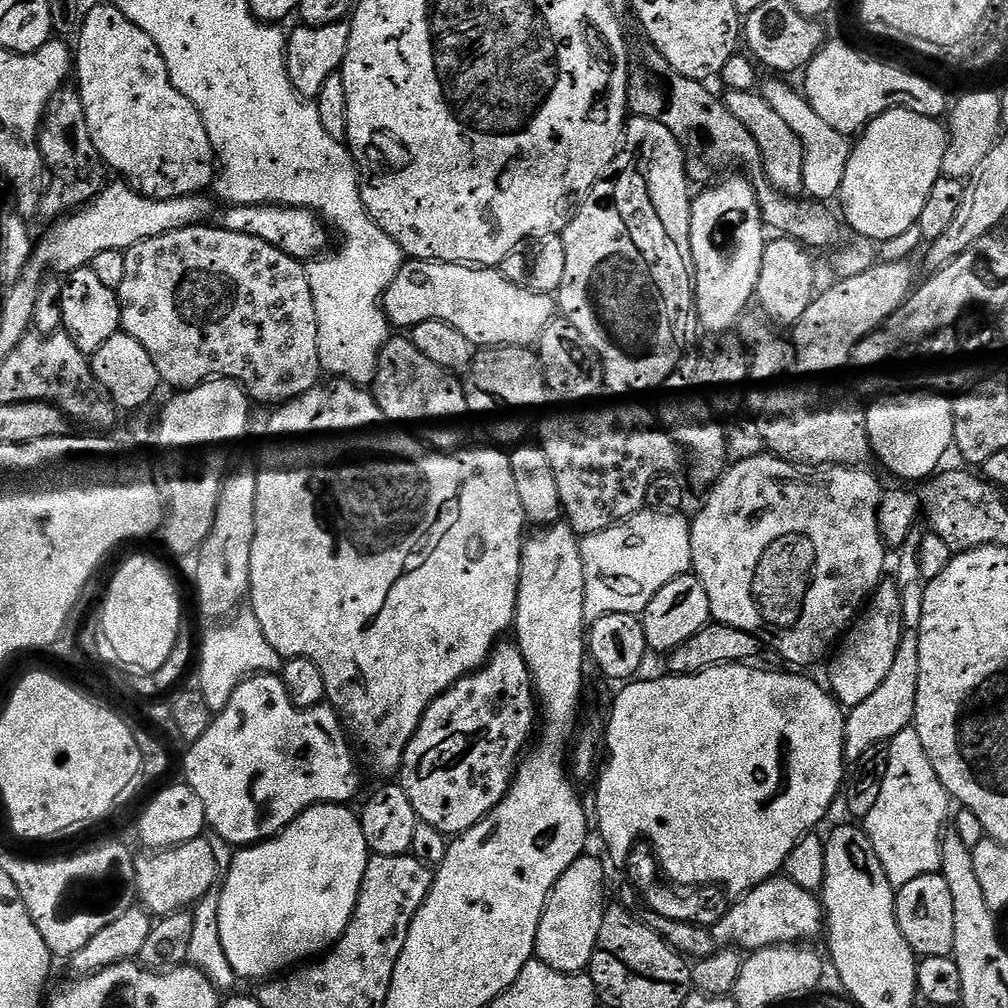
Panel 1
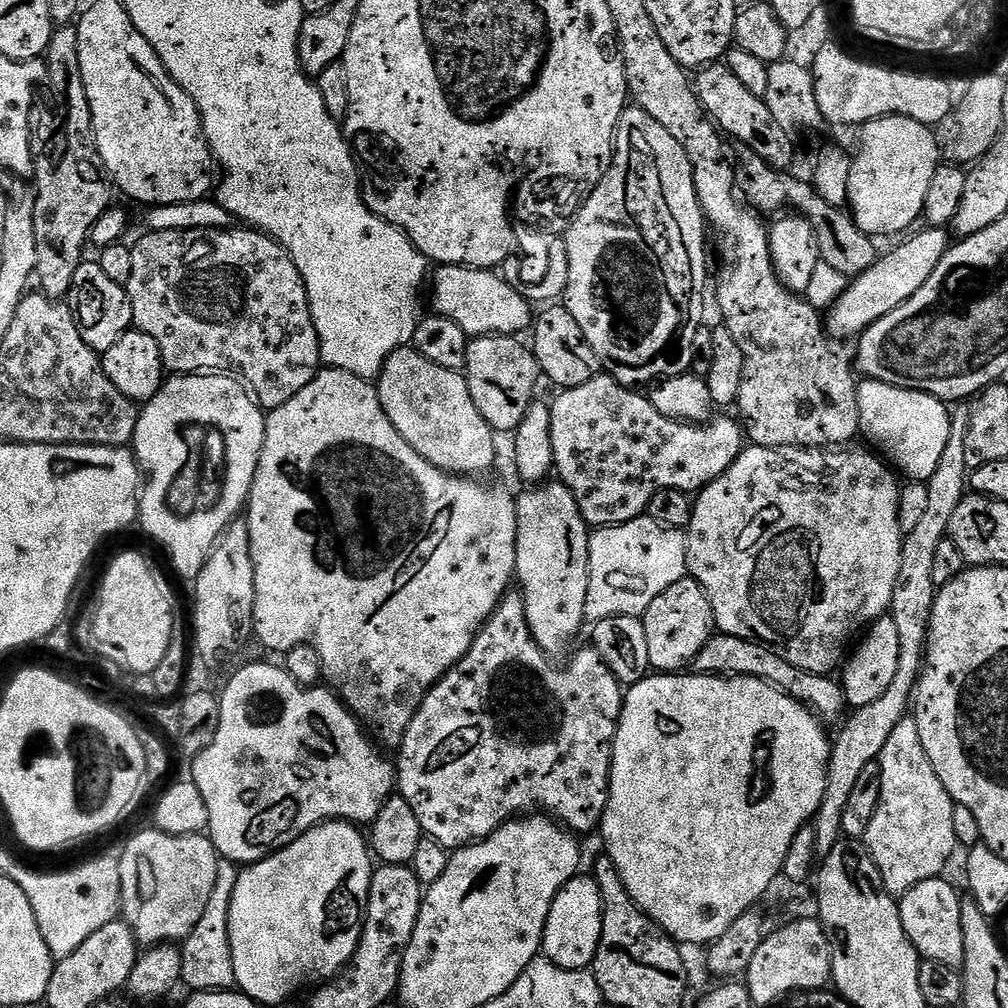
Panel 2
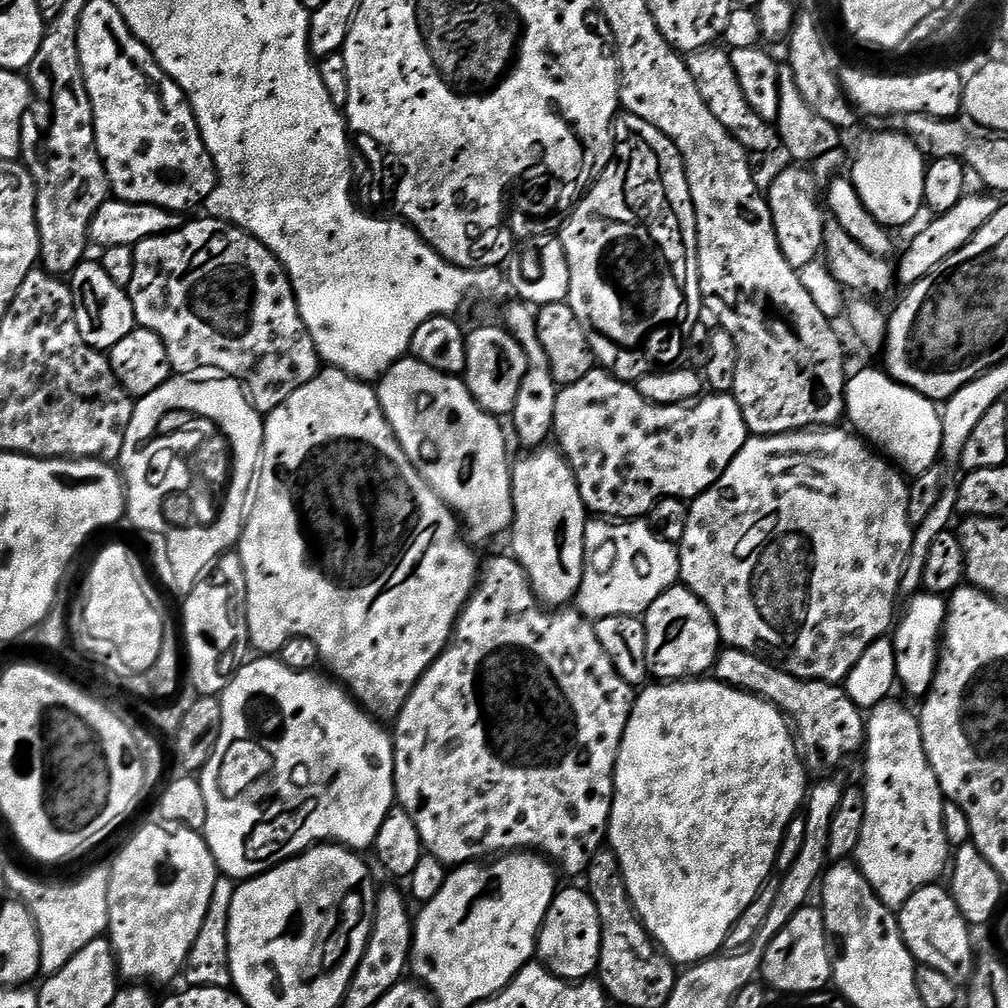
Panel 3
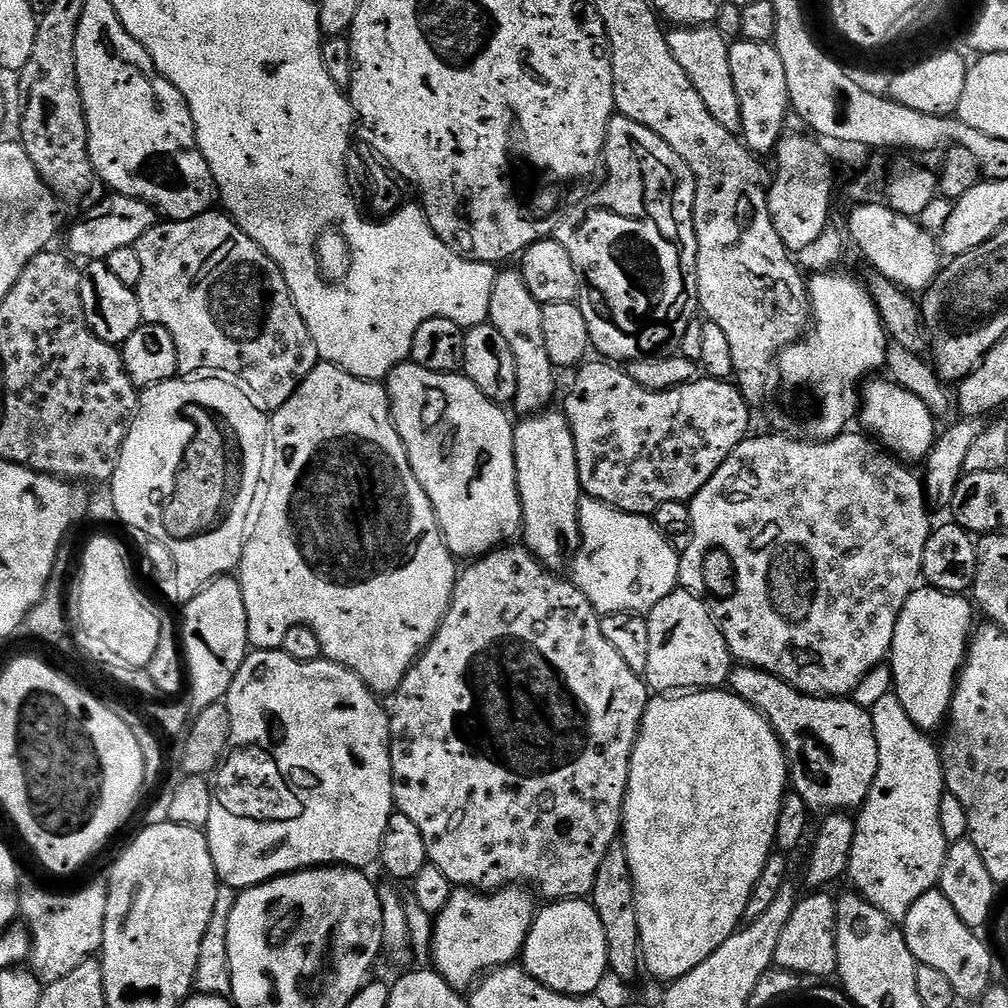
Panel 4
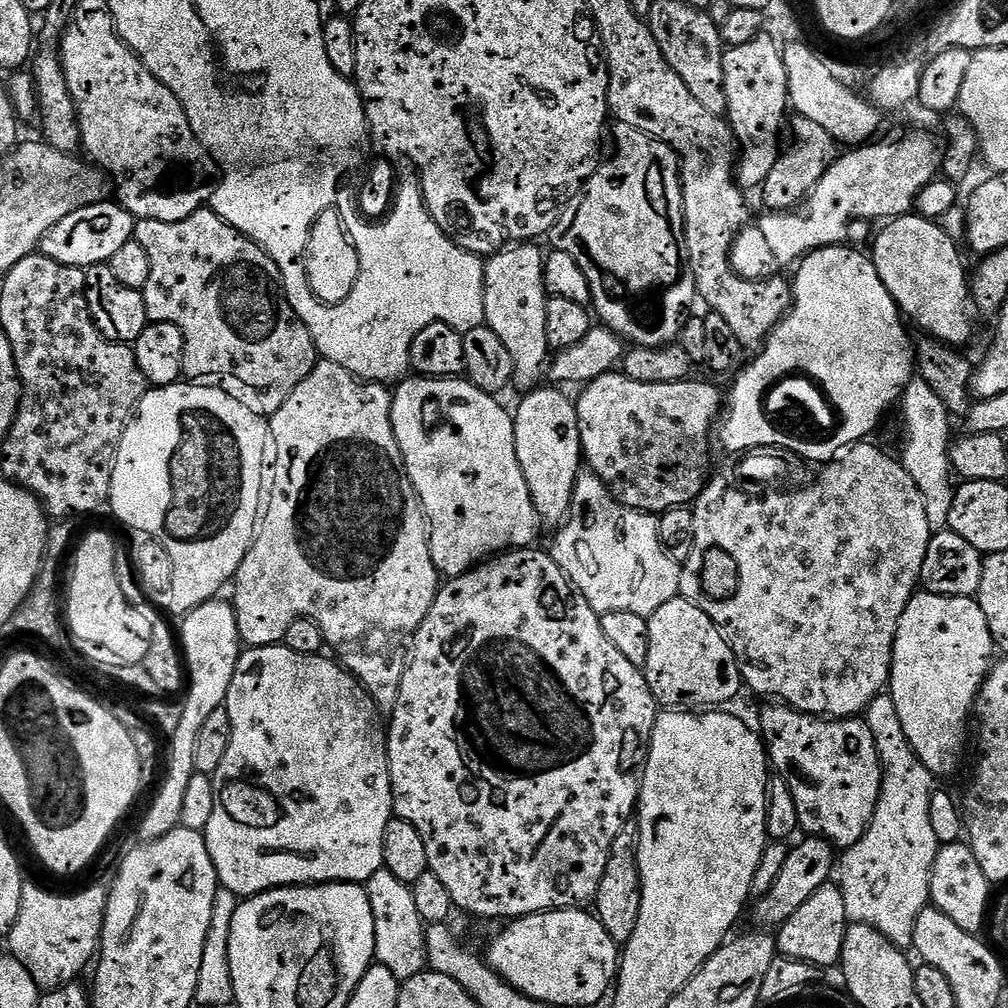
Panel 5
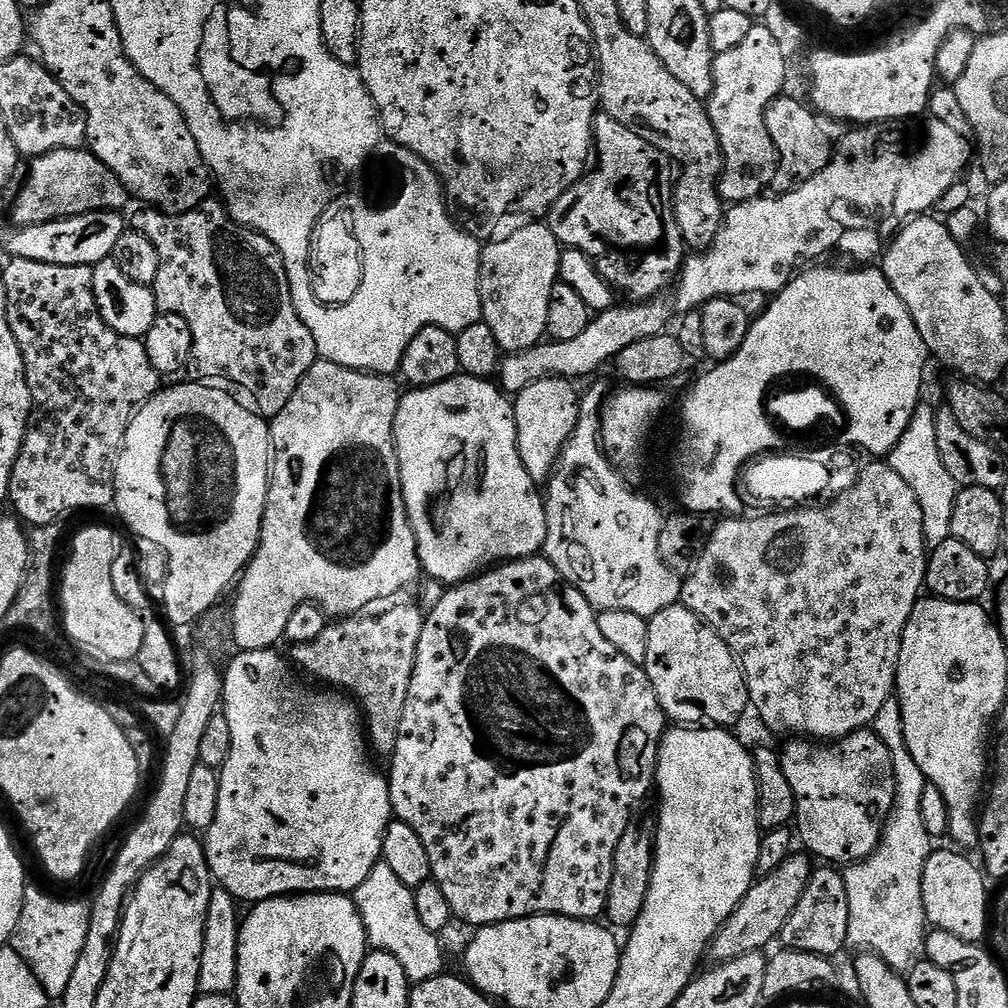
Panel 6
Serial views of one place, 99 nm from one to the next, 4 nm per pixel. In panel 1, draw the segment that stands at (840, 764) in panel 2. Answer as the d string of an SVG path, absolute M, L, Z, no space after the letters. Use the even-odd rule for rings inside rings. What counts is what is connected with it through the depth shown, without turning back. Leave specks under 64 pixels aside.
M914 530L906 538L904 547L899 549L900 561L896 564L896 577L894 583L898 590L898 598L902 598L902 618L904 619L905 630L900 639L898 654L894 654L894 663L886 678L878 685L878 690L866 698L866 702L858 702L858 706L847 709L844 717L844 758L845 761L855 762L870 750L870 746L879 744L887 745L902 730L913 727L916 718L916 699L918 698L918 631L922 622L922 598L924 597L924 586L926 581L922 578L922 566L918 566L918 550L920 549L921 533Z

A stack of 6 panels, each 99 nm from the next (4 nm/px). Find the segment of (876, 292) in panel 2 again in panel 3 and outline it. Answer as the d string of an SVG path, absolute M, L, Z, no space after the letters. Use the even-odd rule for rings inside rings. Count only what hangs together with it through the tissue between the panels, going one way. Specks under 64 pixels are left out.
M964 195L958 202L958 206L954 206L954 210L939 213L909 242L900 264L898 260L898 280L901 285L911 286L926 278L926 274L930 274L934 266L950 258L950 254L962 250L962 246L966 246L966 242L970 242L970 238L974 238L974 234L978 234L978 230L982 230L982 226L986 226L990 218L994 218L994 214L1000 209L1001 201L995 195L983 195Z

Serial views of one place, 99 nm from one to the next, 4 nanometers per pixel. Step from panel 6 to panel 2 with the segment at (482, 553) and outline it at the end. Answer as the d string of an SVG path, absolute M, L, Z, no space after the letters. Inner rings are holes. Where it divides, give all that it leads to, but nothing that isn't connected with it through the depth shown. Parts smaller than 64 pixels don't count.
M411 346L399 348L384 360L378 391L384 412L398 434L435 468L454 476L476 478L495 462L497 437L474 406L468 381L461 373L434 366L430 358L422 358Z

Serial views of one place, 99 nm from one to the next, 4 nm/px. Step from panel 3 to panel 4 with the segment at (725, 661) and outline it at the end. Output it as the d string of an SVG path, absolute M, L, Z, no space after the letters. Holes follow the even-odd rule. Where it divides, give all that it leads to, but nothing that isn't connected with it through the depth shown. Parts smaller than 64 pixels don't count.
M737 663L733 667L727 687L772 723L772 729L784 748L784 757L788 760L791 791L796 792L802 802L806 802L809 813L831 814L859 809L870 794L870 786L878 774L878 738L874 734L874 722L869 709L858 706L852 698L811 696L799 692L782 678L749 664Z

